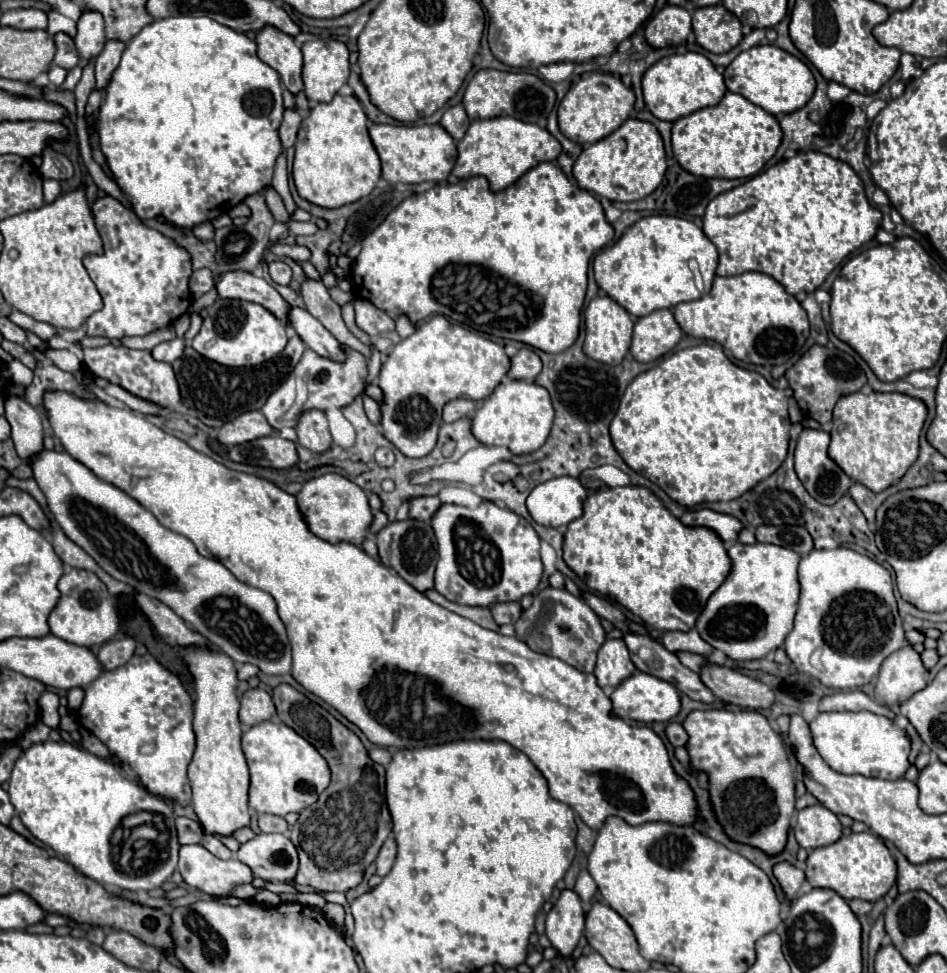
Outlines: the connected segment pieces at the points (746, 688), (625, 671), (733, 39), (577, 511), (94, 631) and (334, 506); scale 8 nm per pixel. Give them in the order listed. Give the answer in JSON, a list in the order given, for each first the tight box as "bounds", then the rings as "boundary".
[{"bounds":[700,664,776,710],"boundary":[[[706,664],[704,672],[700,672],[700,678],[722,702],[728,702],[740,708],[766,710],[776,700],[776,692],[770,686],[760,684],[758,680],[748,678],[738,670],[732,670],[726,666]]]},{"bounds":[594,638,636,686],"boundary":[[[608,638],[602,648],[598,650],[598,664],[594,670],[594,676],[598,680],[598,686],[618,686],[622,680],[630,678],[636,672],[630,652],[624,644],[624,640]]]},{"bounds":[692,4,742,54],"boundary":[[[722,4],[698,8],[692,18],[692,30],[696,42],[714,54],[724,54],[742,40],[740,20]]]},{"bounds":[526,476,586,526],"boundary":[[[572,476],[552,478],[538,484],[526,498],[526,508],[534,522],[542,526],[566,526],[582,516],[586,488]]]},{"bounds":[48,568,120,648],"boundary":[[[72,568],[58,580],[58,590],[60,590],[60,600],[48,616],[48,626],[54,636],[70,644],[90,648],[108,642],[118,632],[120,620],[114,610],[112,598],[104,582],[94,572]]]},{"bounds":[296,474,374,546],"boundary":[[[340,474],[316,476],[302,486],[302,490],[296,494],[296,498],[298,498],[300,510],[304,512],[304,518],[308,520],[310,530],[318,538],[332,542],[332,544],[350,542],[350,544],[360,546],[364,542],[374,516],[372,516],[366,492],[360,486],[356,486],[354,482],[350,482],[348,478],[344,478]]]}]

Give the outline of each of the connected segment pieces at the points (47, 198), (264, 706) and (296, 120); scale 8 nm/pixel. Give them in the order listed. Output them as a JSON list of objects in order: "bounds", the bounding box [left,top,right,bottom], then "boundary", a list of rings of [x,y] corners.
[{"bounds":[44,180,60,204],"boundary":[[[44,180],[44,202],[52,204],[60,196],[60,182],[58,180]]]},{"bounds":[240,688,276,726],"boundary":[[[250,688],[242,694],[240,700],[240,722],[246,726],[254,726],[258,722],[270,720],[276,714],[272,698],[262,688]]]},{"bounds":[280,106,302,148],"boundary":[[[296,106],[284,110],[284,120],[282,120],[282,126],[280,126],[280,140],[282,140],[284,148],[294,146],[300,122],[302,122],[302,116],[300,116],[300,112],[298,112]]]}]

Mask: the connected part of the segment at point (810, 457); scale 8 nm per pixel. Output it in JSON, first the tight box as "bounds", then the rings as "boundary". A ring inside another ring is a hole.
{"bounds":[794,428,852,506],"boundary":[[[804,428],[796,450],[794,450],[794,468],[798,478],[802,480],[804,488],[808,490],[808,494],[818,500],[820,504],[832,506],[836,504],[852,486],[852,480],[842,472],[842,468],[828,456],[828,444],[830,444],[830,434],[824,430],[812,430],[812,428]]]}

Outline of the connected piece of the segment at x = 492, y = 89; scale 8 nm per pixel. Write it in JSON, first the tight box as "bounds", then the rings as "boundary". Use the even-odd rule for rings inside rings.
{"bounds":[462,70,556,128],"boundary":[[[478,70],[464,90],[462,104],[470,120],[512,116],[522,122],[532,122],[546,128],[546,118],[556,102],[554,90],[534,74],[524,72],[500,72],[500,70]]]}

